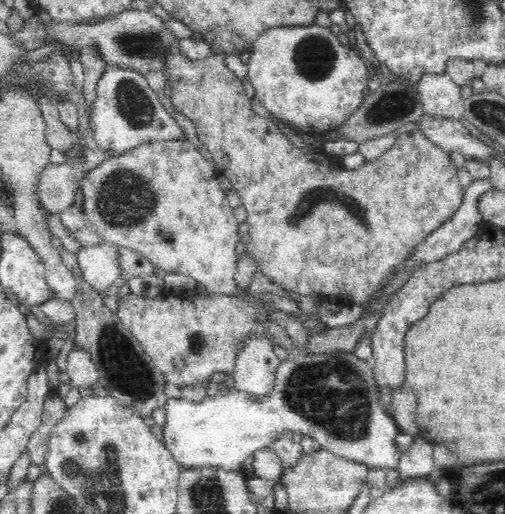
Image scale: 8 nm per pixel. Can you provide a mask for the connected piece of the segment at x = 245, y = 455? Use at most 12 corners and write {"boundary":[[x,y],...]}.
{"boundary":[[351,353],[294,354],[259,404],[164,401],[182,469],[241,471],[282,429],[396,471],[399,429]]}

